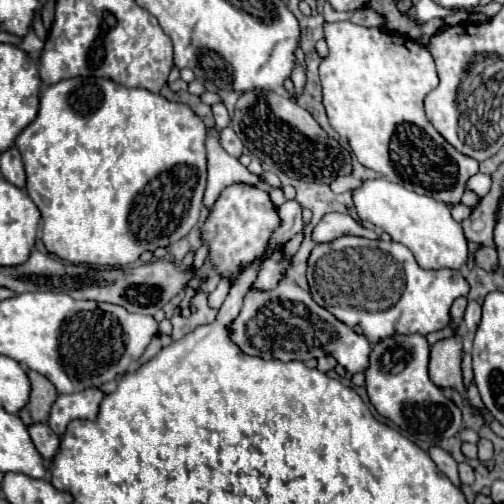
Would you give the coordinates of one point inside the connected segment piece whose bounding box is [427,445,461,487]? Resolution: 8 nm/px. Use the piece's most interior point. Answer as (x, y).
(443, 460)

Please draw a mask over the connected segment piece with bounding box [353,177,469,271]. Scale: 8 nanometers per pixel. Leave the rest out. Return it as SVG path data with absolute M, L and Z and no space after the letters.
M371 179L365 181L359 189L353 191L353 201L359 217L363 221L371 221L391 235L393 241L403 243L413 255L419 267L423 269L455 269L467 265L469 249L467 237L463 233L461 223L451 217L451 211L445 203L417 195L415 191L407 191L403 185L391 183L387 179Z

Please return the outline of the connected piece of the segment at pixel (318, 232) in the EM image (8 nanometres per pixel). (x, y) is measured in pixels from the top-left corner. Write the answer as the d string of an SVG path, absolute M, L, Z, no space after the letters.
M327 213L313 231L313 239L317 243L331 243L343 235L357 235L367 239L379 239L373 231L365 229L359 221L355 221L347 213Z

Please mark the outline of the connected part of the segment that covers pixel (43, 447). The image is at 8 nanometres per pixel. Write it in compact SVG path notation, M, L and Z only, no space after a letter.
M45 423L31 425L31 427L29 427L29 435L31 435L31 439L33 439L33 445L37 447L37 451L41 453L41 457L43 457L45 461L51 461L51 459L57 455L61 441L59 441L59 437L49 429L49 425L45 425Z

